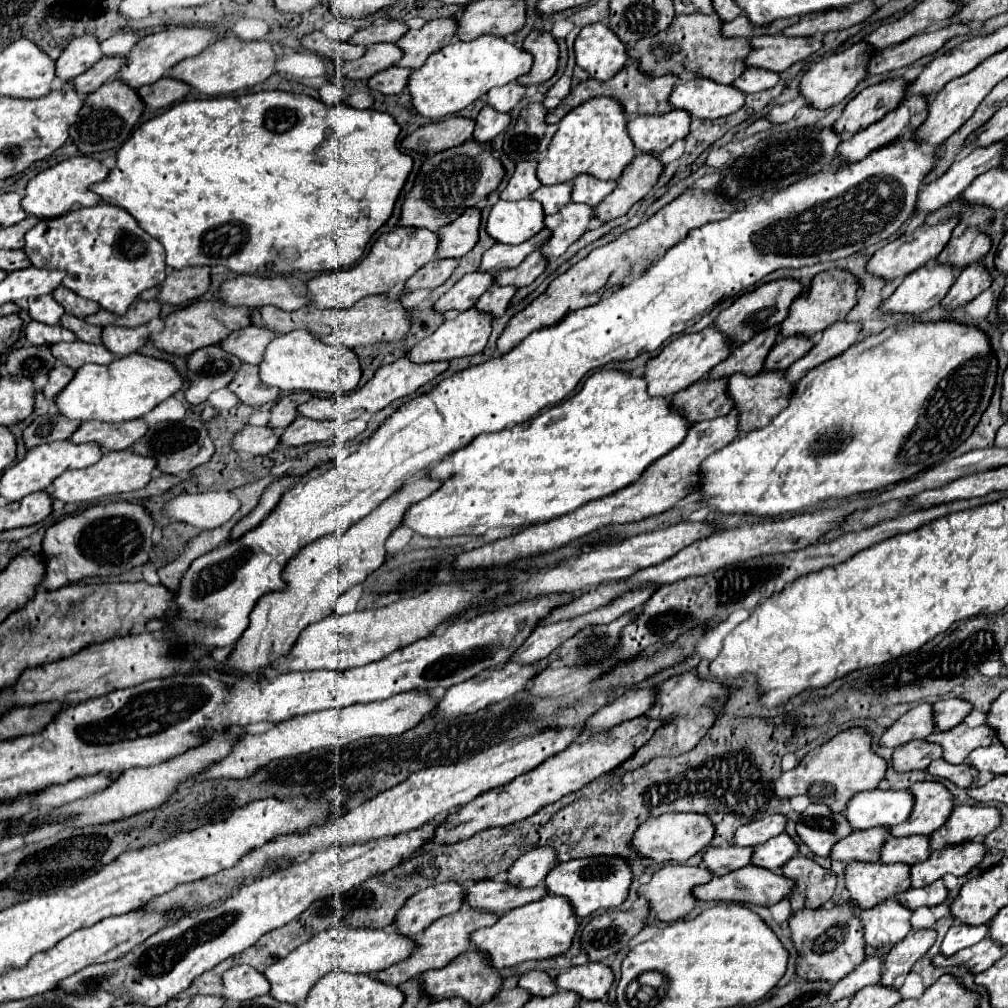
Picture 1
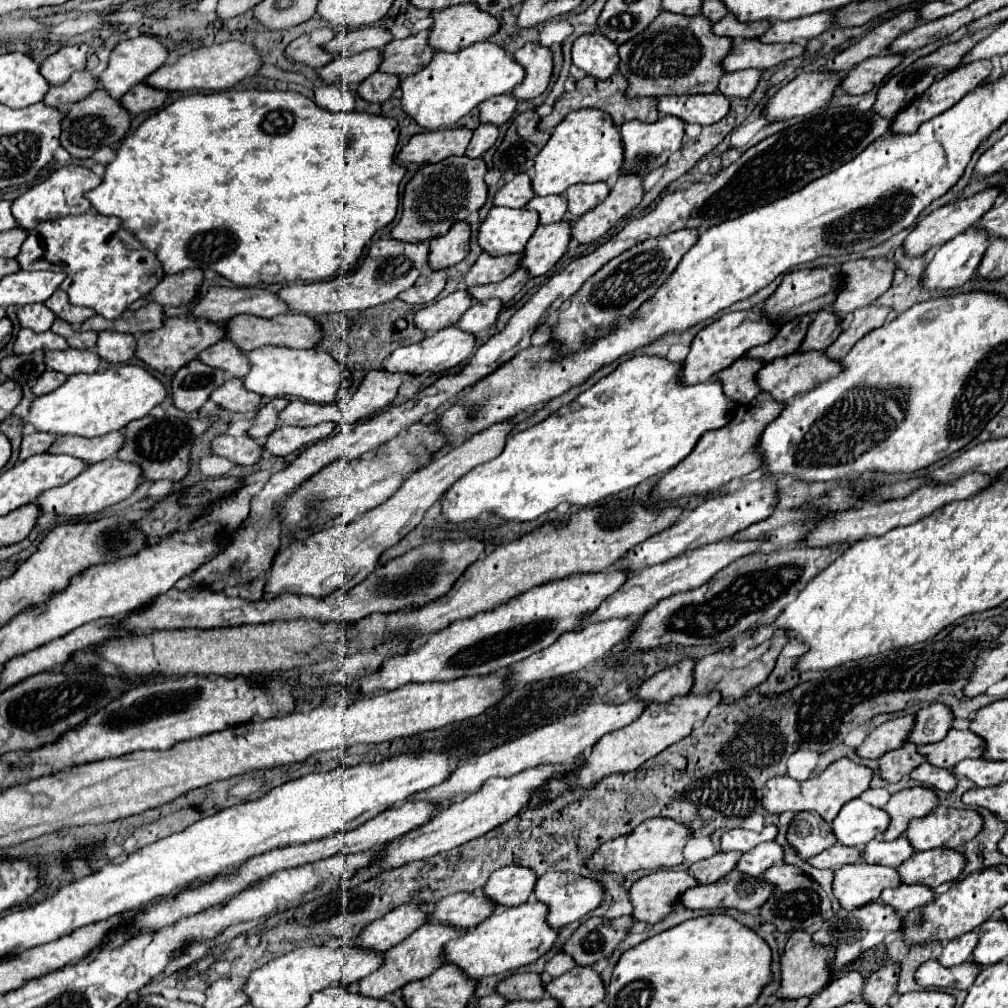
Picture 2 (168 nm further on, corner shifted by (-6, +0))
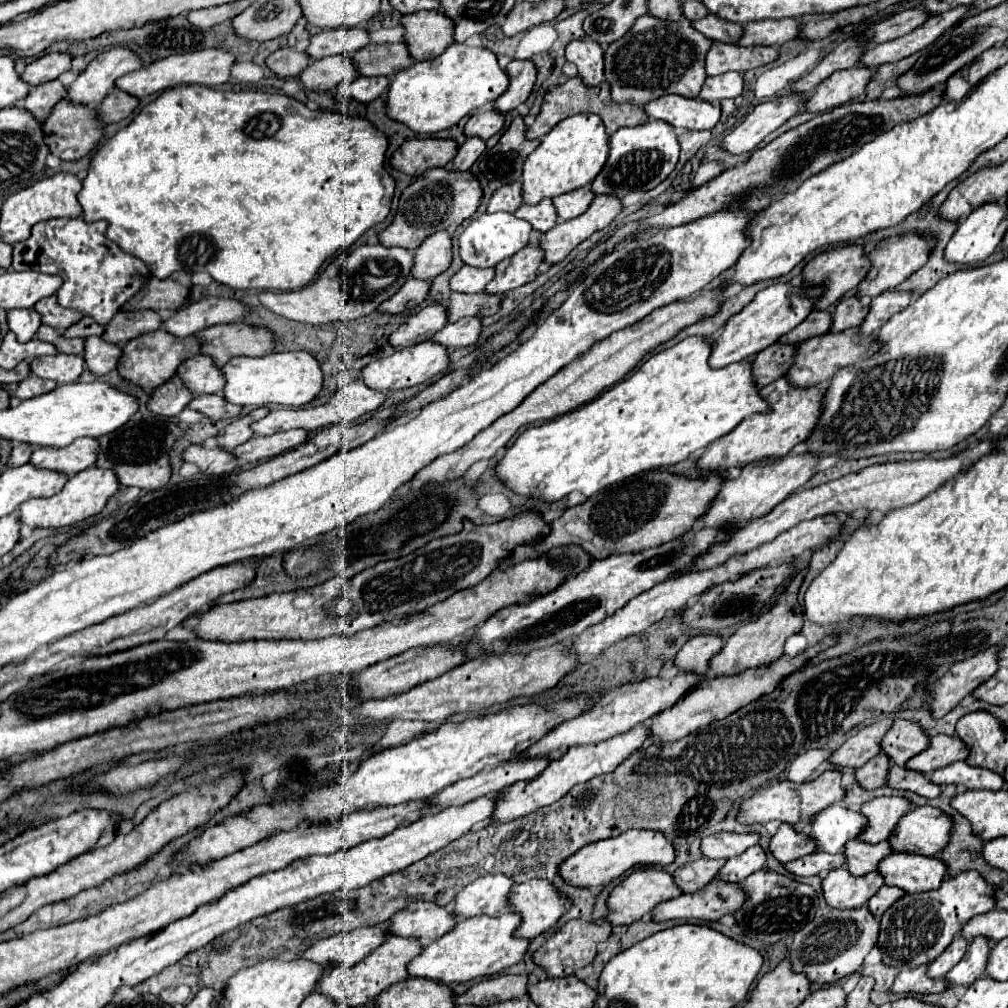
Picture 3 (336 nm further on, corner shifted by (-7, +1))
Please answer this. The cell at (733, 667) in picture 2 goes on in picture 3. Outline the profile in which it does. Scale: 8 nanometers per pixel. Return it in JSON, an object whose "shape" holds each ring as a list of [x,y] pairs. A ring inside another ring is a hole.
{"shape":[[[806,570],[798,572],[794,576],[794,580],[790,582],[788,590],[784,594],[778,596],[776,604],[772,606],[770,612],[766,612],[764,616],[760,616],[758,620],[750,622],[750,624],[742,624],[726,642],[724,648],[710,660],[710,672],[714,676],[728,676],[728,674],[740,674],[748,668],[762,668],[762,666],[770,666],[774,664],[780,656],[782,656],[782,648],[786,638],[790,638],[792,634],[800,632],[802,628],[802,614],[800,614],[800,606],[796,600],[798,588],[802,584]]]}

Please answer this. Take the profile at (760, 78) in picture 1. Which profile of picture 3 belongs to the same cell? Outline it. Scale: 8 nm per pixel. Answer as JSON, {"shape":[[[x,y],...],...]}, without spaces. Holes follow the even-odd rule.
{"shape":[[[726,72],[714,78],[708,78],[702,86],[700,98],[712,104],[718,104],[724,98],[736,98],[740,96],[744,88],[744,78],[740,72]]]}

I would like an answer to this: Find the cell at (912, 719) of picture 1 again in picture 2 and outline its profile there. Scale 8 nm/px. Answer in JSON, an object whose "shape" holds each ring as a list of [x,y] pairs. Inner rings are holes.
{"shape":[[[903,715],[875,727],[865,741],[857,747],[857,755],[863,759],[879,759],[891,749],[905,745],[905,737],[913,727],[913,715]]]}

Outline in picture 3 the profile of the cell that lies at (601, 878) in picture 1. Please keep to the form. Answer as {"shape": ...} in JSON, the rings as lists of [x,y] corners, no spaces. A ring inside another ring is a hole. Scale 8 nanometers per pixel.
{"shape":[[[532,878],[514,886],[514,892],[510,894],[510,908],[522,914],[522,926],[518,928],[520,936],[528,936],[532,940],[554,928],[556,922],[572,908],[572,900],[568,898],[568,894],[560,892],[552,882],[542,878]]]}

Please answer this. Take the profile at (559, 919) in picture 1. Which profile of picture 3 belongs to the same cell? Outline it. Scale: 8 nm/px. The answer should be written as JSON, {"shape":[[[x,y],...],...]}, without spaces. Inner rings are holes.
{"shape":[[[506,912],[498,916],[474,916],[460,920],[454,926],[454,930],[426,944],[422,954],[408,964],[408,972],[410,976],[442,980],[446,984],[468,982],[482,976],[498,974],[504,968],[518,964],[528,952],[530,940],[516,936],[520,924],[522,924],[522,916],[518,912]]]}

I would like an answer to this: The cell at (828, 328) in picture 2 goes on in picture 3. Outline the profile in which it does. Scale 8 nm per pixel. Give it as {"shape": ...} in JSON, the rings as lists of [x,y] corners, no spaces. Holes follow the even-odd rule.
{"shape":[[[856,296],[844,298],[836,304],[832,312],[830,332],[842,332],[848,328],[856,328],[858,324],[862,324],[862,316],[866,316],[866,306],[862,306],[862,302]]]}

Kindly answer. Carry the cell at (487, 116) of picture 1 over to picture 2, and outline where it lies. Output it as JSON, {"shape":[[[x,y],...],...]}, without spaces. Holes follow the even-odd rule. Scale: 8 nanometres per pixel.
{"shape":[[[479,125],[475,131],[473,131],[473,139],[465,151],[465,155],[469,155],[471,159],[475,157],[481,157],[499,137],[499,129],[495,125]]]}

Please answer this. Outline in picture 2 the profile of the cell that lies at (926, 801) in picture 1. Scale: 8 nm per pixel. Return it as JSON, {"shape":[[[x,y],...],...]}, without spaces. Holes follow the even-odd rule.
{"shape":[[[913,787],[913,789],[903,789],[895,793],[887,805],[883,805],[891,817],[889,829],[885,829],[883,839],[893,841],[897,839],[905,829],[909,819],[925,817],[933,811],[937,805],[937,795],[931,789],[925,787]]]}

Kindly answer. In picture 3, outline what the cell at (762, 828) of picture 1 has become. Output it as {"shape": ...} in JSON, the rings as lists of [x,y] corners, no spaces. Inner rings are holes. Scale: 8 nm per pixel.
{"shape":[[[718,832],[702,840],[702,852],[706,858],[734,858],[746,848],[760,842],[760,834],[736,834],[736,832]]]}

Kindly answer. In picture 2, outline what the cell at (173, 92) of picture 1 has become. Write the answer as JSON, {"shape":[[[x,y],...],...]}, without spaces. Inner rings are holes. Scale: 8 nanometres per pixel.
{"shape":[[[139,83],[133,89],[129,89],[129,93],[125,93],[125,97],[119,99],[119,103],[131,115],[139,115],[145,111],[159,109],[163,105],[163,101],[167,99],[167,95],[169,93],[165,93],[165,91],[159,91],[159,89],[145,85],[145,83]]]}

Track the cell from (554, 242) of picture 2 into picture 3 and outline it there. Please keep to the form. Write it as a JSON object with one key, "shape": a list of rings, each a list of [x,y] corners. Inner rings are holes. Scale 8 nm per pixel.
{"shape":[[[526,246],[508,260],[502,260],[496,266],[496,278],[486,286],[490,294],[506,294],[518,286],[532,282],[538,274],[538,268],[544,260],[544,250],[538,246]]]}

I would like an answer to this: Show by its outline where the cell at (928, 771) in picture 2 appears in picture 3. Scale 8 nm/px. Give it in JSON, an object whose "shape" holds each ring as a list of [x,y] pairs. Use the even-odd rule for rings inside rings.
{"shape":[[[894,764],[890,768],[890,776],[888,776],[886,784],[892,788],[898,788],[898,790],[912,790],[926,798],[936,798],[942,792],[942,788],[938,784],[934,784],[932,780],[928,780],[926,774],[908,770],[906,766],[898,766],[898,764]]]}

